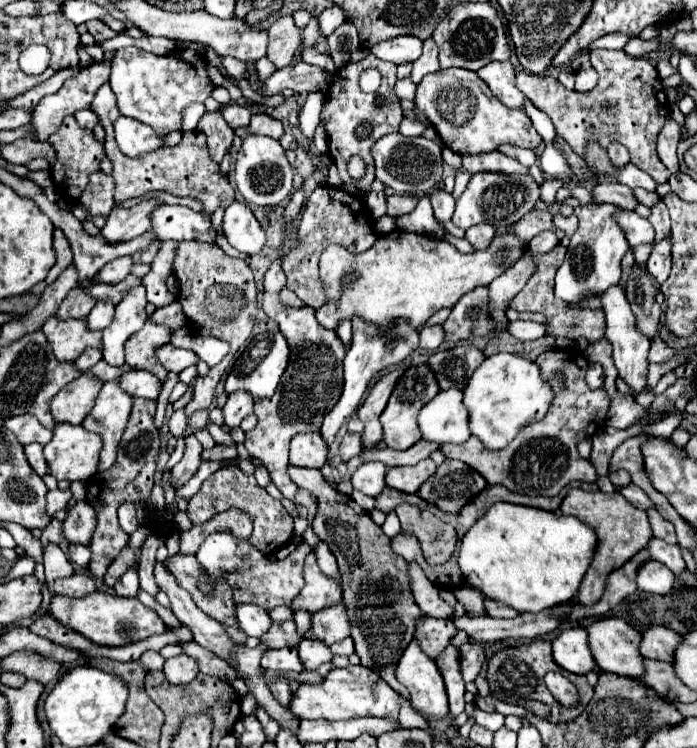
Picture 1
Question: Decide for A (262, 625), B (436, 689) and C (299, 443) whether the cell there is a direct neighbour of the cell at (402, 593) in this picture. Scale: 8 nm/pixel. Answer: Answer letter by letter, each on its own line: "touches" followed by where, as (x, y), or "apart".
A: apart
B: touches (395, 674)
C: touches (303, 466)

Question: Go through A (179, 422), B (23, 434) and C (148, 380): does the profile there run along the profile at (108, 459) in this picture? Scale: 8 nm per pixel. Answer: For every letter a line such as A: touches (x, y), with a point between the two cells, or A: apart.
A: apart
B: apart
C: touches (124, 389)

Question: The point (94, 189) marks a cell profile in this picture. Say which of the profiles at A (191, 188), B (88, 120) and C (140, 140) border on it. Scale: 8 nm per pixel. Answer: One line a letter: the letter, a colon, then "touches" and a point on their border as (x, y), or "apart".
A: touches (114, 188)
B: apart
C: apart

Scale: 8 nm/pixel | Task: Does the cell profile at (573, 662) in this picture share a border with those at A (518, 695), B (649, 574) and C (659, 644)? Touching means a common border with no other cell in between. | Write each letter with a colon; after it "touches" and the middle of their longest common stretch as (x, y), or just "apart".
A: touches (558, 665)
B: apart
C: apart

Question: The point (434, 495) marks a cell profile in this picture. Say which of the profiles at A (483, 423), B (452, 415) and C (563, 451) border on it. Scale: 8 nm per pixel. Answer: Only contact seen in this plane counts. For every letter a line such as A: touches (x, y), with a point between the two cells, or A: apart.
A: apart
B: apart
C: touches (471, 467)

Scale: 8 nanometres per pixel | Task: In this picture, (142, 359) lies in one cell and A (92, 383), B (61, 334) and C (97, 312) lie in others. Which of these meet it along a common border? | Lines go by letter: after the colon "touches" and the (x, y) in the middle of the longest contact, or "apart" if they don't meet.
A: apart
B: apart
C: apart

